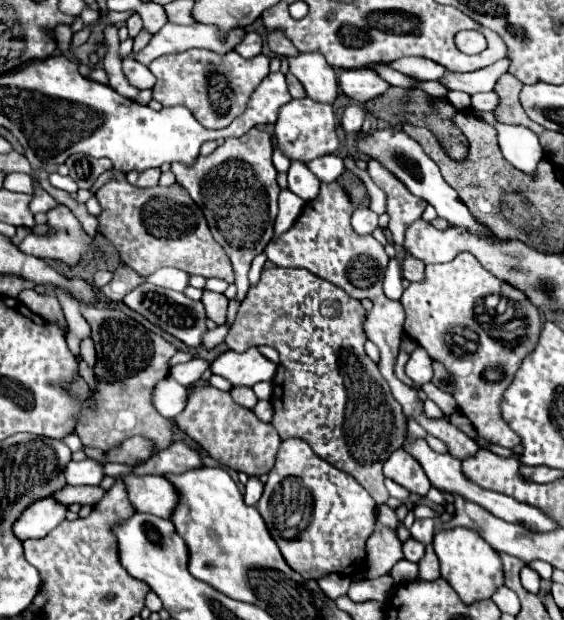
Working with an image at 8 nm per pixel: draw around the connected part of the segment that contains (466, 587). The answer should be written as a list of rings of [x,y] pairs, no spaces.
[[[468,528],[440,530],[434,536],[434,552],[440,560],[442,578],[448,580],[448,584],[458,592],[458,596],[466,604],[472,604],[482,598],[490,598],[494,590],[504,584],[502,562],[498,552],[494,552],[494,548],[486,544],[486,540],[482,540],[476,532],[470,532]]]

